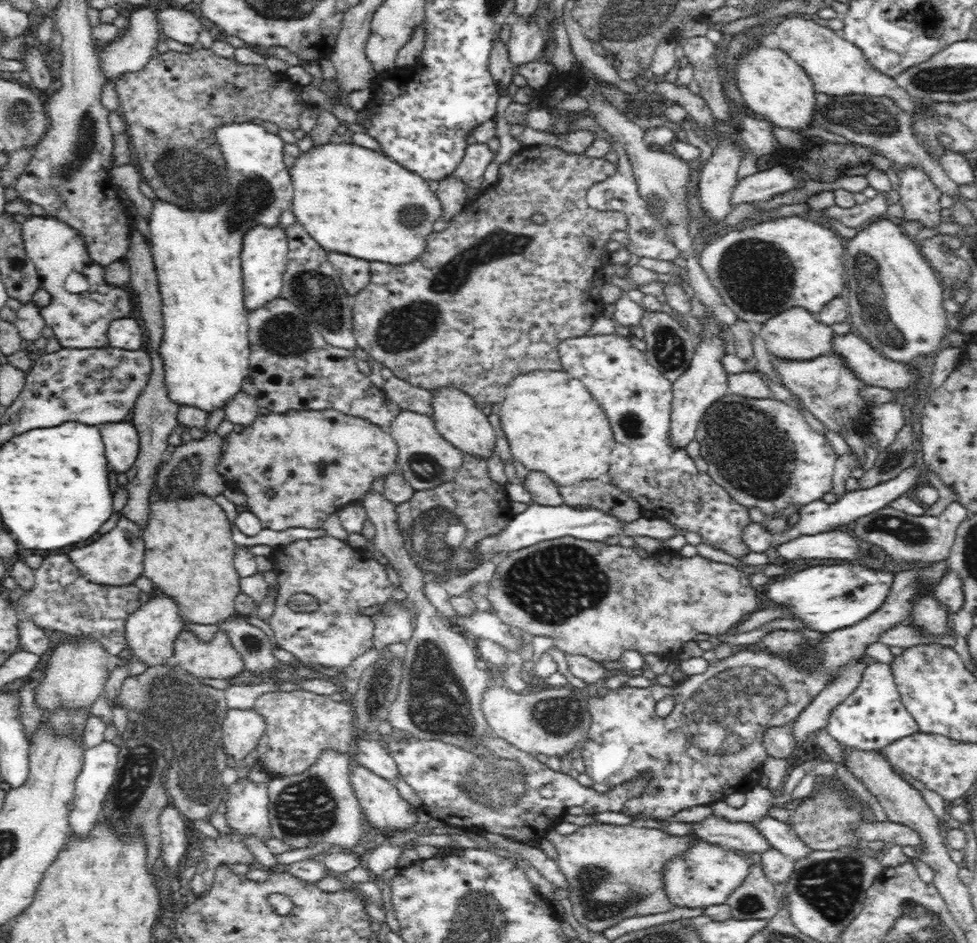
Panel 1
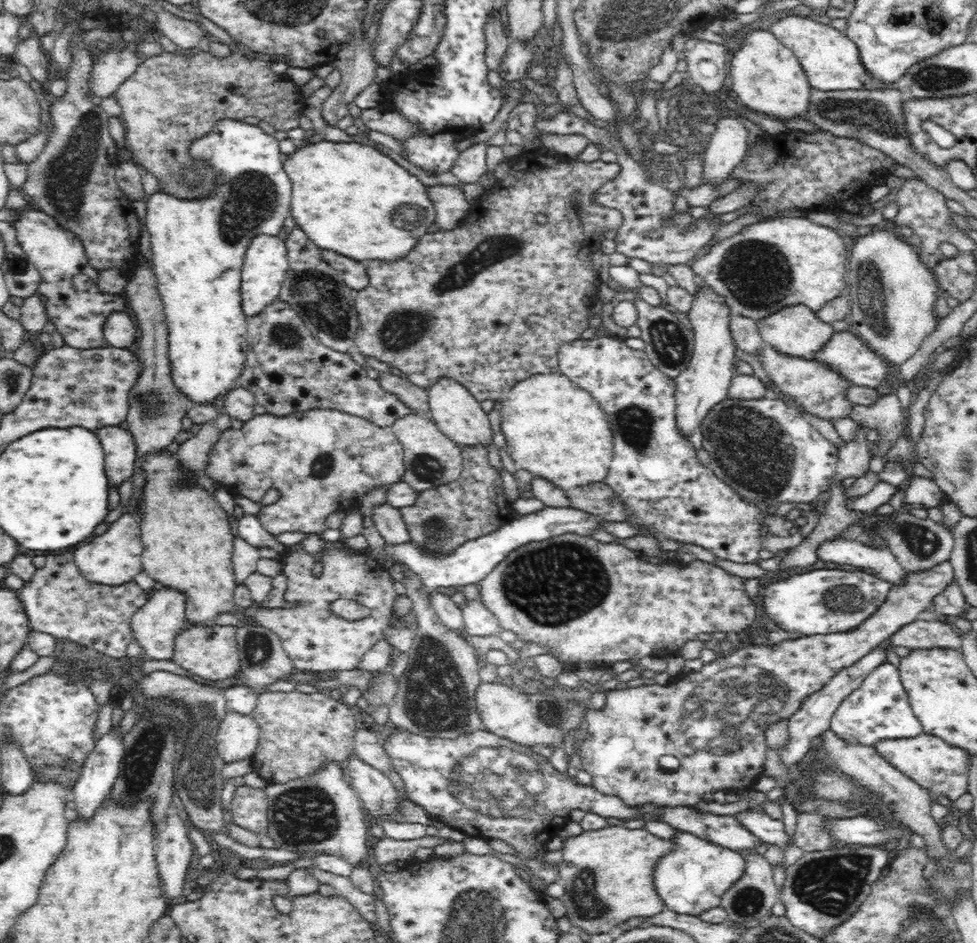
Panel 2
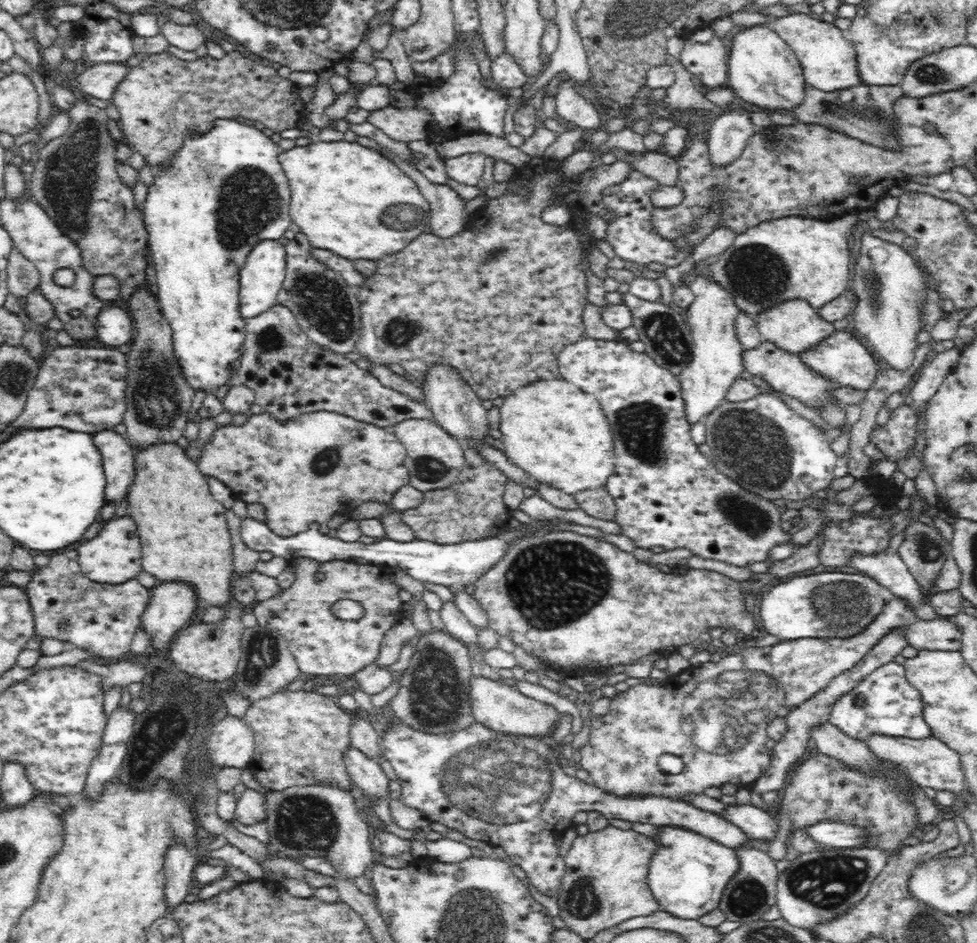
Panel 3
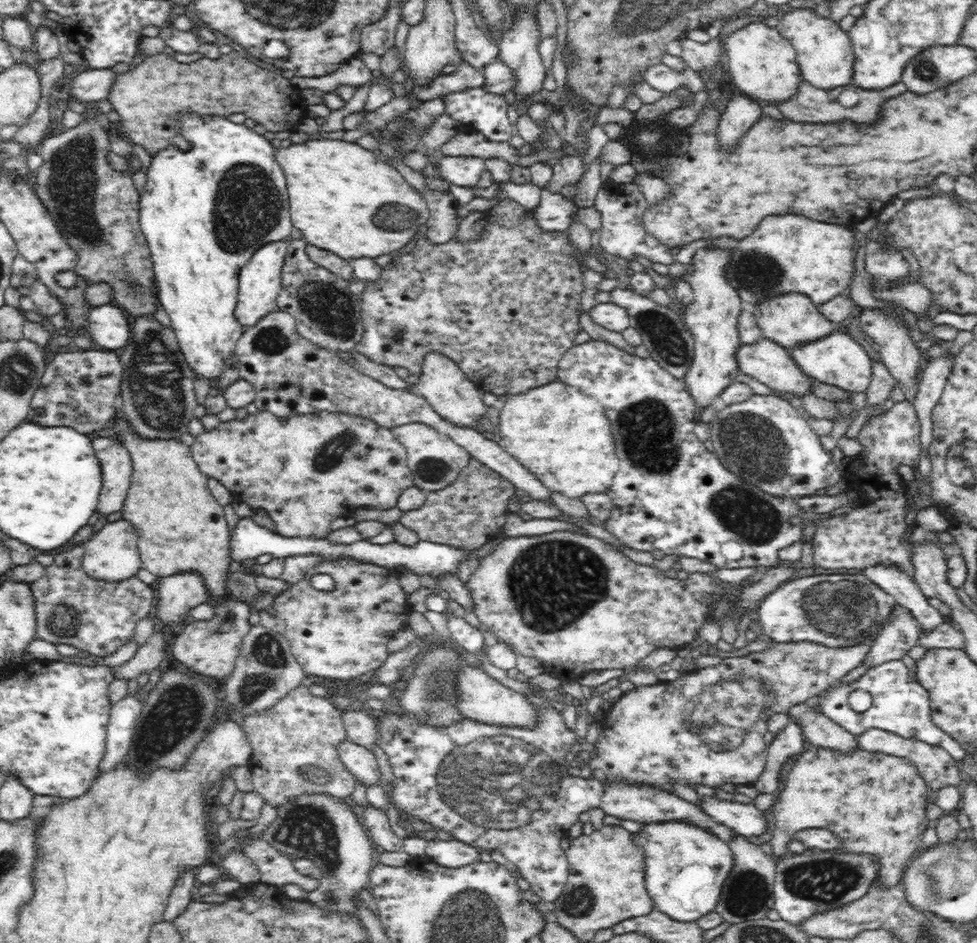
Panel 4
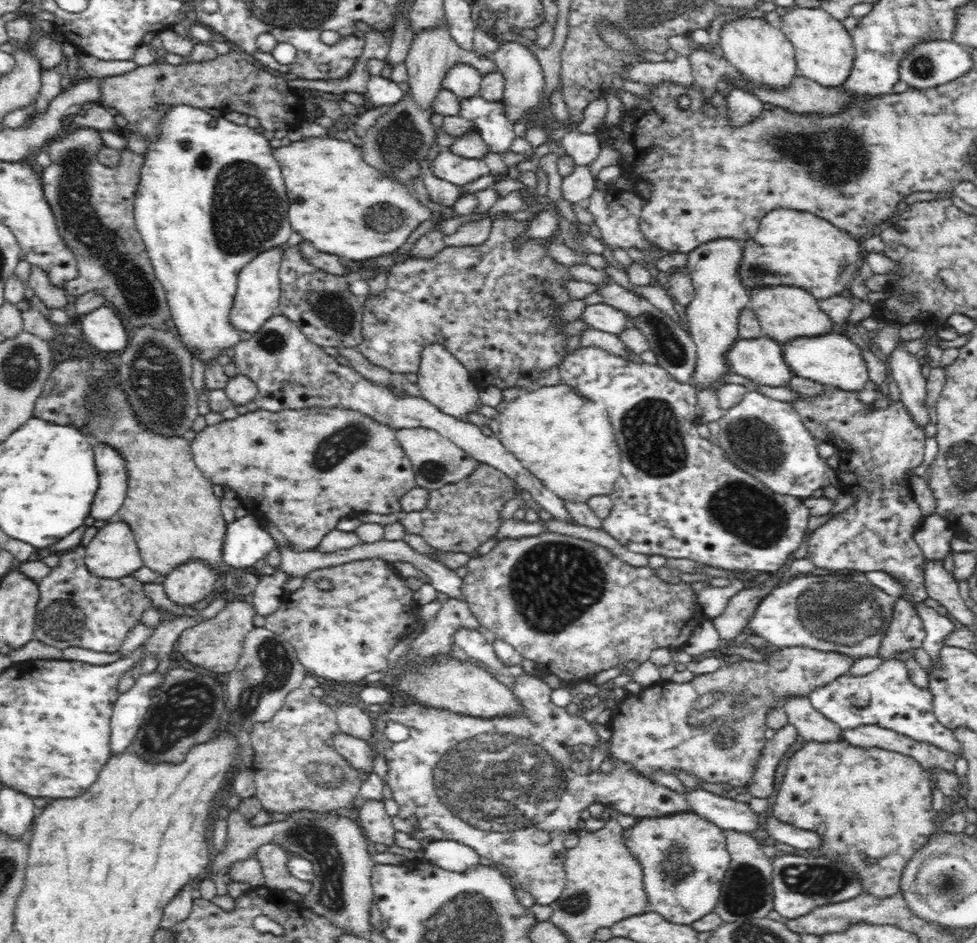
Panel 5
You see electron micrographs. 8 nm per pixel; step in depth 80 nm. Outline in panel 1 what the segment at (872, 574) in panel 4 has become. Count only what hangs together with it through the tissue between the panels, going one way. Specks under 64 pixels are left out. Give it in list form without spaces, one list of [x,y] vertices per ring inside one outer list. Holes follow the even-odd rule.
[[[844,530],[803,535],[778,548],[779,559],[787,564],[796,559],[856,560],[858,543]]]

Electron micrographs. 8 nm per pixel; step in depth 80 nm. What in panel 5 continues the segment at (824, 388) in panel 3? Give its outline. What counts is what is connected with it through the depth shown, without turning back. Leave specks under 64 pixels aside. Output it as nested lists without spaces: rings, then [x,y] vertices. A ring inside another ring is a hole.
[[[766,334],[755,339],[738,338],[725,360],[734,373],[759,385],[786,387],[795,377],[783,358],[783,345]]]

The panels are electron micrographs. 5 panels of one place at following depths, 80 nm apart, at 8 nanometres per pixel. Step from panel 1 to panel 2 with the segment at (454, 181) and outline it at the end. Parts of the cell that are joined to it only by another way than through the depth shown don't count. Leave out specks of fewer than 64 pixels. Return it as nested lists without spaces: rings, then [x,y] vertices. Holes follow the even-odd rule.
[[[434,186],[427,193],[435,206],[435,224],[443,231],[456,228],[466,215],[474,211],[464,199],[461,186]]]

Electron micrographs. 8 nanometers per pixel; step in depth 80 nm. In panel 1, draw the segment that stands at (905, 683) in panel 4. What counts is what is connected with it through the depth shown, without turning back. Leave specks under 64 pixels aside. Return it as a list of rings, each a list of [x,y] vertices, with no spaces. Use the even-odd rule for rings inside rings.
[[[872,664],[865,669],[858,686],[828,716],[827,732],[846,748],[878,751],[895,740],[919,731],[894,683],[889,664]]]

